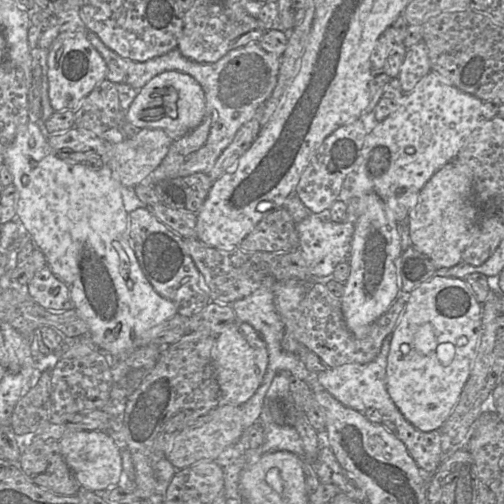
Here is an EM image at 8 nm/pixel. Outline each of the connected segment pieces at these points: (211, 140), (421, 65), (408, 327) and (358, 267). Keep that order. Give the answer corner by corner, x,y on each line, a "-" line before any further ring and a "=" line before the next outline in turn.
92,31
87,32
87,37
104,58
108,69
107,79
113,83
125,83
140,90
156,75
164,71
176,70
191,75
204,90
206,111
202,122
187,134
173,140
162,162
143,181
149,184
197,172
208,173
240,127
250,121
269,98
278,80
281,57
264,50
259,43
250,43
232,49
213,63
188,59
178,48
139,62
120,56
107,47
=
424,41
408,48
398,75
403,92
412,91
430,72
428,49
=
435,274
409,293
403,313
390,335
386,389
399,411
418,430
440,429
456,406
478,350
482,314
483,305
475,299
464,279
=
379,197
373,198
355,221
347,262
350,272
340,299
343,318
356,338
363,338
370,325
382,316
398,298
401,237
396,223

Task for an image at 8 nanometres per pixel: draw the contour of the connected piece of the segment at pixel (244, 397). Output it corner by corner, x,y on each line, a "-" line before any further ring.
237,321
216,336
212,361
222,403
242,406
257,391
268,366
268,350
260,335
248,323

